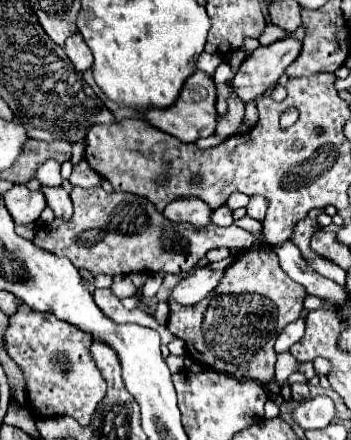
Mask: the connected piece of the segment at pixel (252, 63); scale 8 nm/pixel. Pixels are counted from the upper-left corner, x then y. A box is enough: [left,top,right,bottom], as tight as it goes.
[232,36,302,102]

